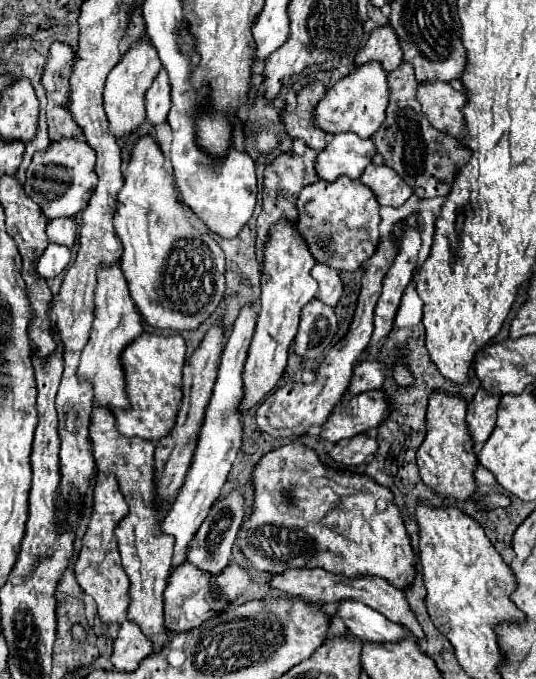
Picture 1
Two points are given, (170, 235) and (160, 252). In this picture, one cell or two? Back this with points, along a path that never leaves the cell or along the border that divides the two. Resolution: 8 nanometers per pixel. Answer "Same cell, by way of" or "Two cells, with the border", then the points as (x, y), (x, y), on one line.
Same cell, by way of (166, 245)

